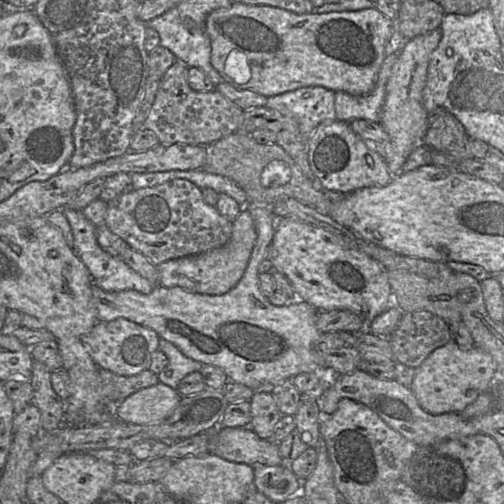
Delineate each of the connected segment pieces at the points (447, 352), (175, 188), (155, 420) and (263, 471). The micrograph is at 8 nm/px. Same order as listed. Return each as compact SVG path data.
M451 341L434 350L415 369L410 389L422 409L430 414L461 413L481 393L491 390L497 376L497 364L491 355L475 346L462 350Z
M174 179L153 187L133 190L107 204L104 224L156 266L167 260L201 254L221 247L228 242L232 234L233 222L223 217L216 207L208 205L203 200L201 189L186 179Z
M161 382L143 388L113 405L118 420L135 425L156 425L166 420L182 396Z
M288 463L277 466L253 465L256 490L273 502L284 502L302 493L304 480L299 480Z

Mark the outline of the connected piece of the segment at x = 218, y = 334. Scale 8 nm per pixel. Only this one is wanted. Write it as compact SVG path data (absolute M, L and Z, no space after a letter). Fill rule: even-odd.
M248 203L242 209L251 214L257 238L248 266L240 281L222 295L205 295L189 292L181 287L156 285L150 294L136 290L107 292L93 284L92 293L97 309L97 321L111 321L125 318L154 330L162 339L174 344L185 356L203 364L219 367L228 377L228 381L242 384L257 391L271 392L275 385L301 373L314 373L324 388L328 388L335 377L325 366L322 356L316 350L316 341L321 333L316 327L318 310L304 301L291 301L284 306L274 306L259 289L258 266L263 260L275 232L277 217L272 207L260 207Z

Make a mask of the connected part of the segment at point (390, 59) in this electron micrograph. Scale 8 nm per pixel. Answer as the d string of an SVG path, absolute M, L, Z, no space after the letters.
M399 52L386 56L379 71L375 87L368 95L353 96L346 92L335 93L336 120L350 123L353 120L364 119L380 123L381 110L386 95L386 83L398 55Z

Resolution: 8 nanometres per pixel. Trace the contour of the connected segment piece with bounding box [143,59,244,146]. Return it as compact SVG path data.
M177 60L160 80L155 100L143 123L143 128L152 131L161 144L189 144L208 146L221 138L238 131L244 111L220 92L197 92L189 87L189 67Z

